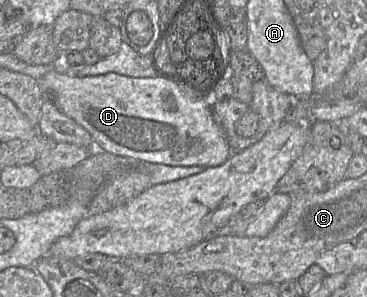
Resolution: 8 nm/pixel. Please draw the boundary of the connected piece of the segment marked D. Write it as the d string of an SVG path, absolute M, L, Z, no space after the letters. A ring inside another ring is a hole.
M49 70L38 85L57 108L82 126L100 151L170 166L222 165L232 155L225 132L215 120L211 99L194 95L183 83L159 75L135 78L118 73L74 77Z

